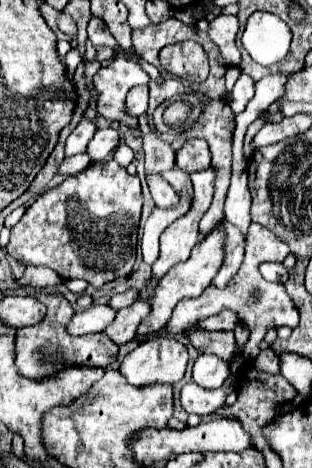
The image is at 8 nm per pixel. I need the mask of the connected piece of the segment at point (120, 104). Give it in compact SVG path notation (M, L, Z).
M124 54L117 55L113 63L105 69L99 69L93 85L99 93L97 111L107 121L125 123L133 133L137 131L137 119L127 113L125 95L134 85L147 84L149 76L137 63L129 61Z

